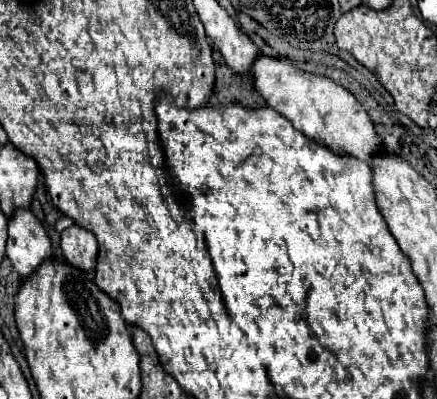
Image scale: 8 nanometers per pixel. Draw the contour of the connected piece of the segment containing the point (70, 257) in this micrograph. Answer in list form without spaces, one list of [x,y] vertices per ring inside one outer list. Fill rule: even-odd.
[[[73,224],[61,232],[61,252],[71,266],[79,270],[93,270],[97,262],[97,250],[97,238],[89,230]]]

